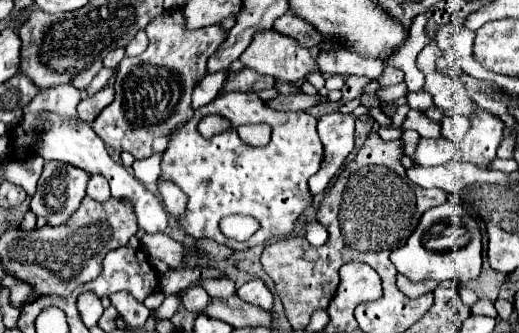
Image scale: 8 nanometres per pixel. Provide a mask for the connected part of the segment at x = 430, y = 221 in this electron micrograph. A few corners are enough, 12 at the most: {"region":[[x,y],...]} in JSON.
{"region":[[460,203],[426,211],[390,255],[410,281],[480,275],[482,237]]}

